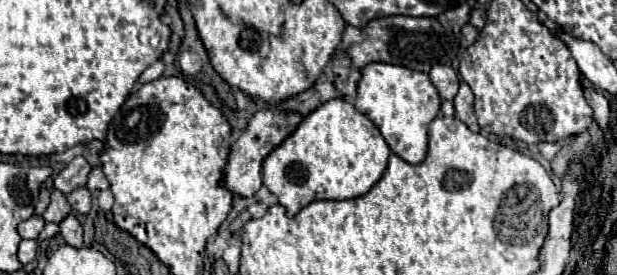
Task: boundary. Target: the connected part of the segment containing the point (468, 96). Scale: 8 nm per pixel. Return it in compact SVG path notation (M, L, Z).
M461 81L461 87L459 87L459 91L457 91L455 99L453 99L455 115L459 119L463 119L463 123L467 123L467 127L471 131L479 131L477 117L475 117L475 111L473 111L473 99L475 99L475 95L473 95L471 87L465 81Z

